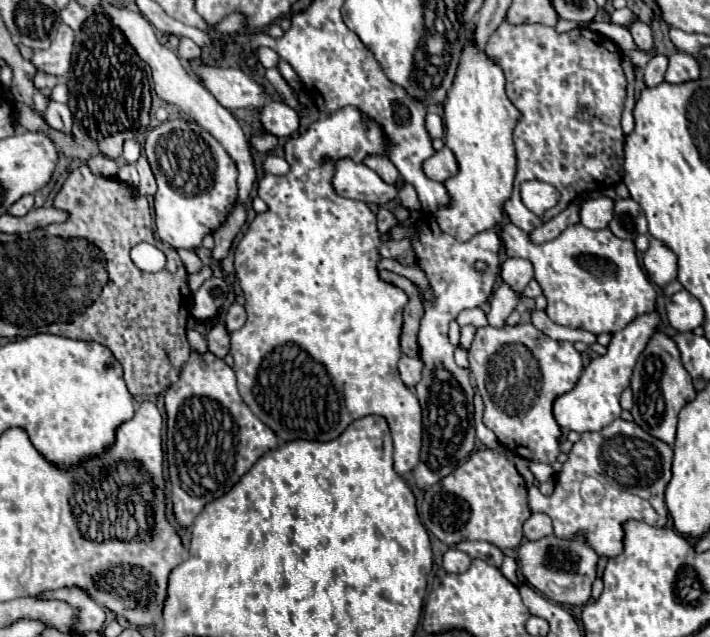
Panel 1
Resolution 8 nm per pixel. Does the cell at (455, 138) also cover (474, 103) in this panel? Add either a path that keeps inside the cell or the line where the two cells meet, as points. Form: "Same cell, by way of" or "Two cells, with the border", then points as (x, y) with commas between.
Same cell, by way of (467, 122)

